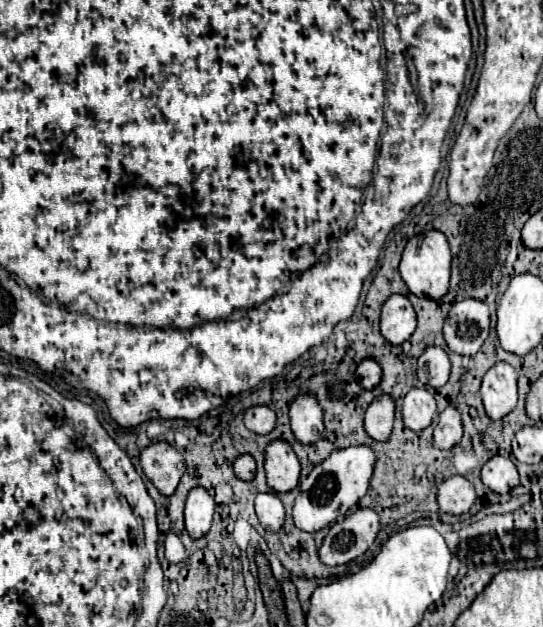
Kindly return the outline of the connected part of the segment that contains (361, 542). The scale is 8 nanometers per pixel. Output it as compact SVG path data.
M358 509L342 523L336 523L328 529L324 543L318 551L320 561L324 565L334 567L360 557L374 543L378 529L380 529L380 521L376 511Z

